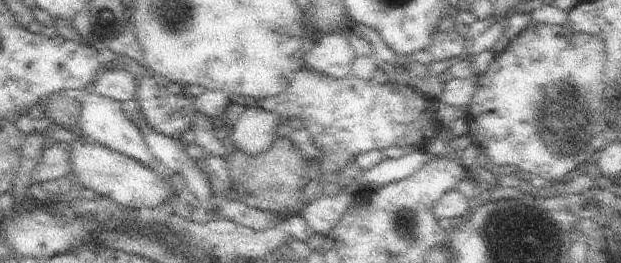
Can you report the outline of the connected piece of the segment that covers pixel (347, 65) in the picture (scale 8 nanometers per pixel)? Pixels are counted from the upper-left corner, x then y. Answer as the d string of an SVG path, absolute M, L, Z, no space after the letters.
M331 33L317 38L313 48L304 54L304 65L311 71L335 79L349 76L357 54L352 51L345 36Z

